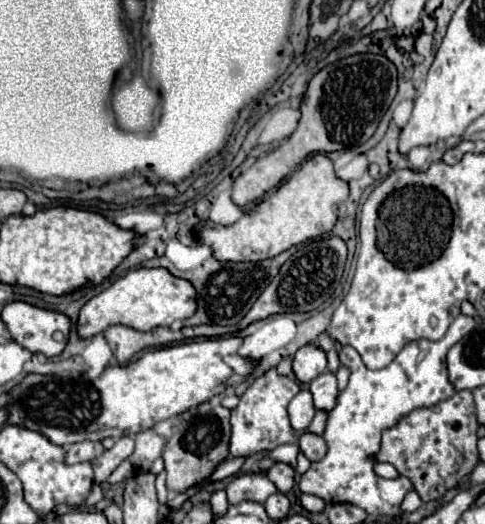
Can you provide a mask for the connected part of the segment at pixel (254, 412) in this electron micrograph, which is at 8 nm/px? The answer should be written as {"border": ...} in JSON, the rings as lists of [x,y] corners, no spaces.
{"border":[[[275,369],[255,379],[255,383],[241,395],[239,405],[231,411],[229,455],[231,457],[251,457],[259,451],[271,451],[283,443],[295,443],[299,433],[289,423],[287,405],[299,391],[301,387],[297,385],[297,381],[289,377],[281,377]]]}

